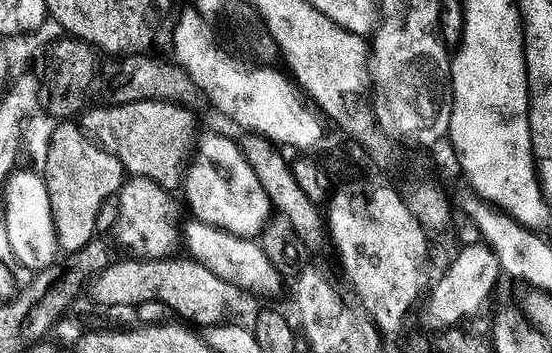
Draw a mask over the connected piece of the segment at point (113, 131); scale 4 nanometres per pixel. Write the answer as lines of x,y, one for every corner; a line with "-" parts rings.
167,101
106,105
86,109
79,118
81,129
122,162
126,175
150,178
166,192
173,192
176,186
178,189
186,179
187,159
191,154
189,145
193,146
195,142
193,133
197,130
197,122
193,119
194,111

